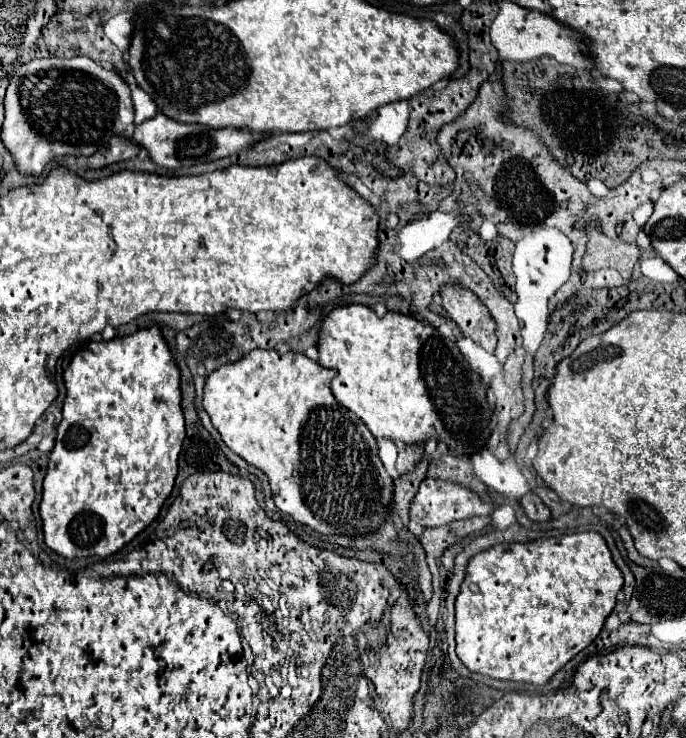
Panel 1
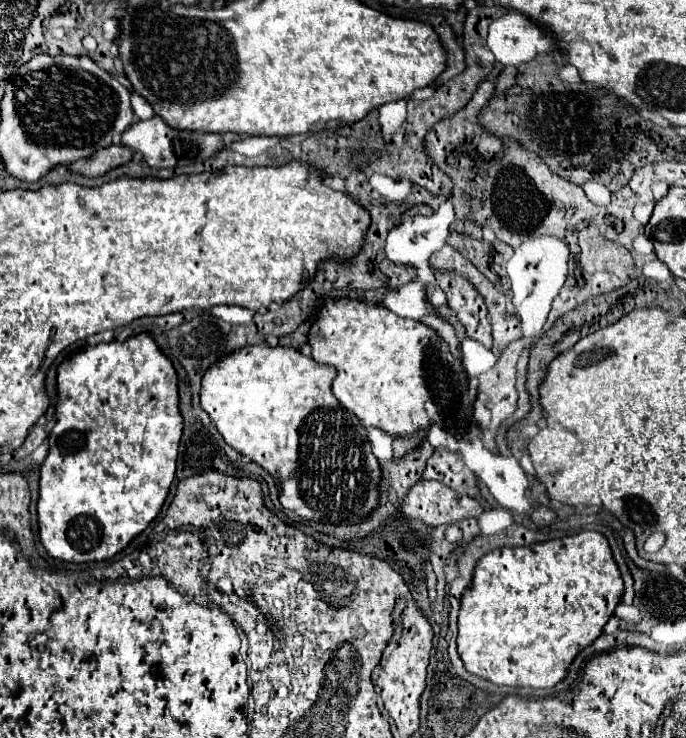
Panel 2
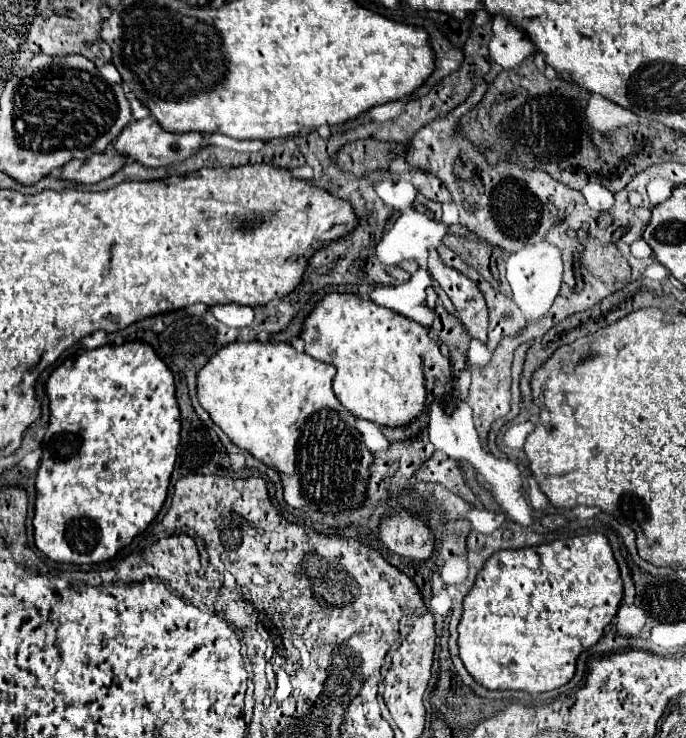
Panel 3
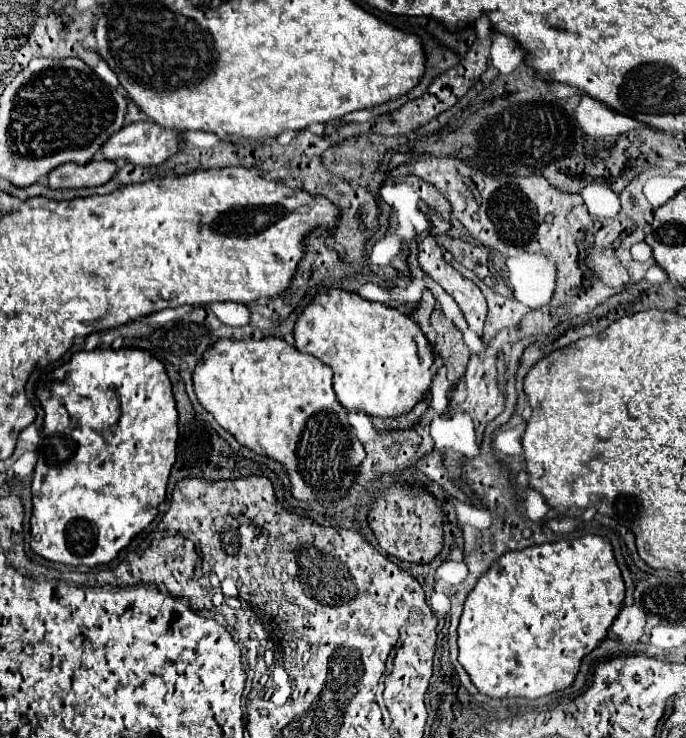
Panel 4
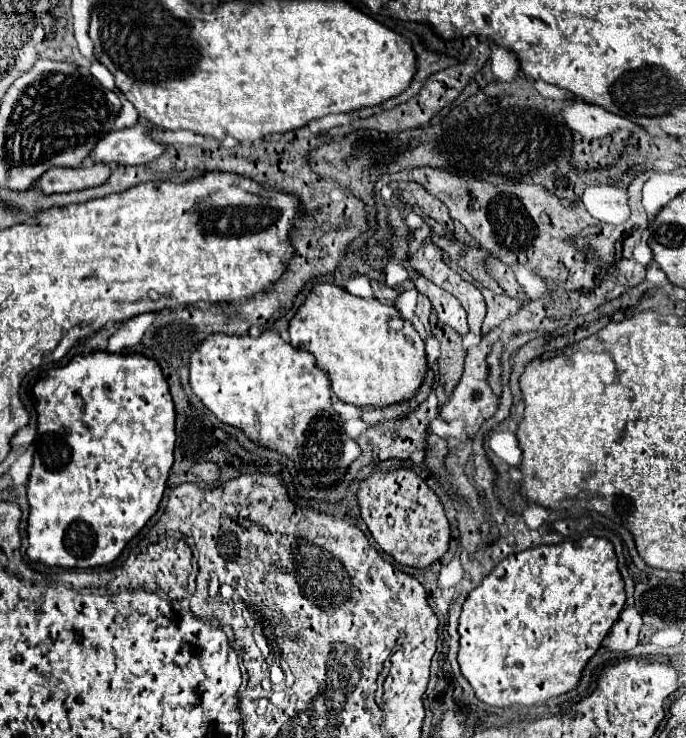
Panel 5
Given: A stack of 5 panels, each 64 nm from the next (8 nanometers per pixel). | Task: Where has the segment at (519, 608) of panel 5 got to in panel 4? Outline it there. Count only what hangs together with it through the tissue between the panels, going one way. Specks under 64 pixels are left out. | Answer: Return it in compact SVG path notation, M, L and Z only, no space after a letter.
M588 534L582 538L574 538L574 540L558 540L552 544L540 544L540 546L524 548L518 552L508 552L508 554L500 556L496 564L490 566L490 570L478 580L478 584L474 586L474 590L468 594L468 598L464 602L464 612L462 612L460 626L458 626L458 646L460 646L458 662L464 666L466 674L470 676L470 680L478 688L478 692L488 696L488 698L528 698L528 700L534 700L540 696L548 696L552 692L564 690L564 688L574 684L576 674L578 674L580 664L582 664L582 658L586 654L590 654L608 636L608 628L612 626L614 618L618 616L622 602L624 602L624 580L622 580L620 570L616 566L612 544L604 536Z

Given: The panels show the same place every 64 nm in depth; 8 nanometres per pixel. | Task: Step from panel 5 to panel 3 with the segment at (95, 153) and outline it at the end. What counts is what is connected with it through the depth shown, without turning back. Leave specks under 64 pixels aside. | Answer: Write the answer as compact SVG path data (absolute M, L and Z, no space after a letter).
M144 118L144 120L134 120L120 132L120 136L110 144L116 154L126 156L128 160L140 162L144 166L168 166L168 164L180 164L184 162L190 154L200 150L204 146L202 136L198 132L166 132L160 128L160 124L154 118Z

